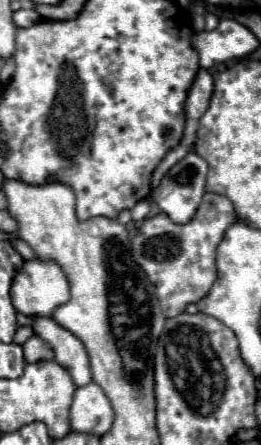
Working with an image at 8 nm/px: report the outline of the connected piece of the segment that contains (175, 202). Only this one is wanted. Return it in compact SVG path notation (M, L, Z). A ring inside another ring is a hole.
M190 152L174 168L170 168L170 172L162 178L160 186L152 190L152 198L158 204L158 208L166 212L174 222L186 224L196 214L196 208L202 202L206 174L208 174L208 164L204 162L204 158L200 158L196 152Z

